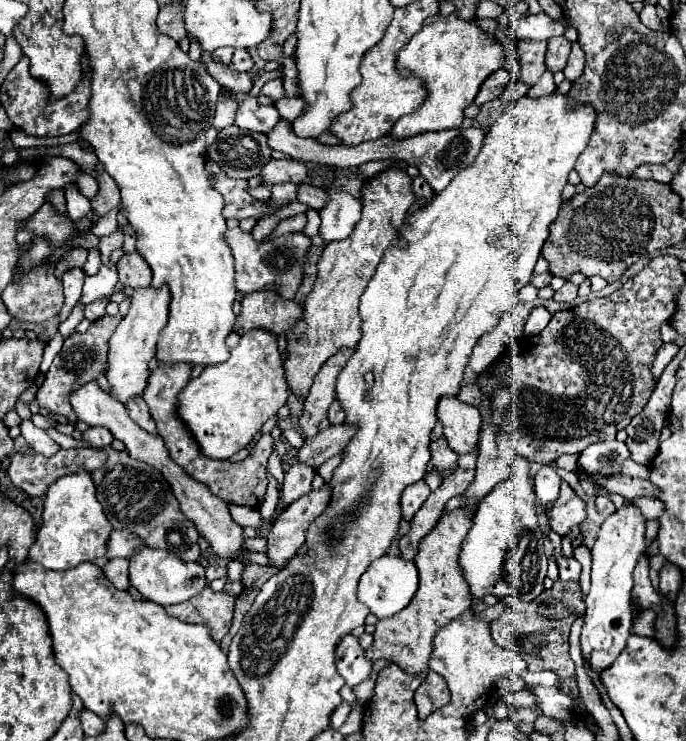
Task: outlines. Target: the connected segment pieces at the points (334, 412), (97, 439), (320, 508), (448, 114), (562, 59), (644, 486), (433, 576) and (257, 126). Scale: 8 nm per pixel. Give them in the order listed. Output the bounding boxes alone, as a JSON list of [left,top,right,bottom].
[[328,400,346,424],[82,426,114,450],[268,484,332,568],[390,14,506,140],[546,38,570,72],[594,474,656,502],[366,508,472,674],[222,88,280,134]]

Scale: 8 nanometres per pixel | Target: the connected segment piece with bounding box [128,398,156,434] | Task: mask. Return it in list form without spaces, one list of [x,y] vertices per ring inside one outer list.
[[[134,398],[132,402],[128,402],[128,414],[130,418],[146,432],[156,432],[156,424],[150,416],[150,410],[148,410],[148,404],[142,400],[142,398]]]

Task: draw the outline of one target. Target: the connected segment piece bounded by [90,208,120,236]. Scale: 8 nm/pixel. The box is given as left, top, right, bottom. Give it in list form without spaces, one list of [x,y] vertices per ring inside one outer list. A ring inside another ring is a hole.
[[[116,208],[116,210],[110,210],[108,214],[104,214],[102,218],[100,218],[100,222],[96,222],[94,224],[94,228],[90,230],[92,234],[96,234],[96,236],[104,236],[104,234],[110,234],[110,232],[114,232],[116,228],[118,228],[118,224],[116,224],[116,214],[120,212],[120,208]]]

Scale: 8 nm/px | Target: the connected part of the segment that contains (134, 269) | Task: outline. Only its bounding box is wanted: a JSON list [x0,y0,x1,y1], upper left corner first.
[116,252,152,290]

